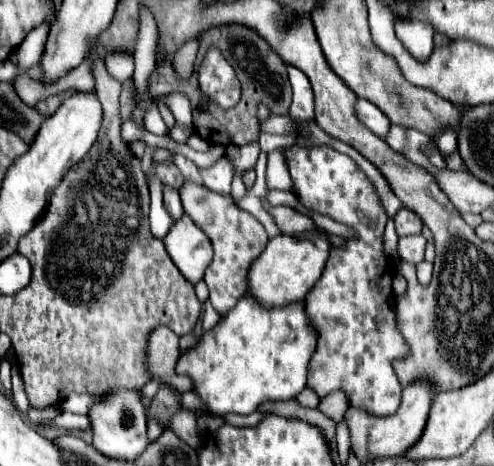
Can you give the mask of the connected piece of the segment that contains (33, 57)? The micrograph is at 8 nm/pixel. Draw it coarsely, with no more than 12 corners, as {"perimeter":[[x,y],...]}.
{"perimeter":[[50,19],[26,35],[18,47],[18,65],[40,61]]}

